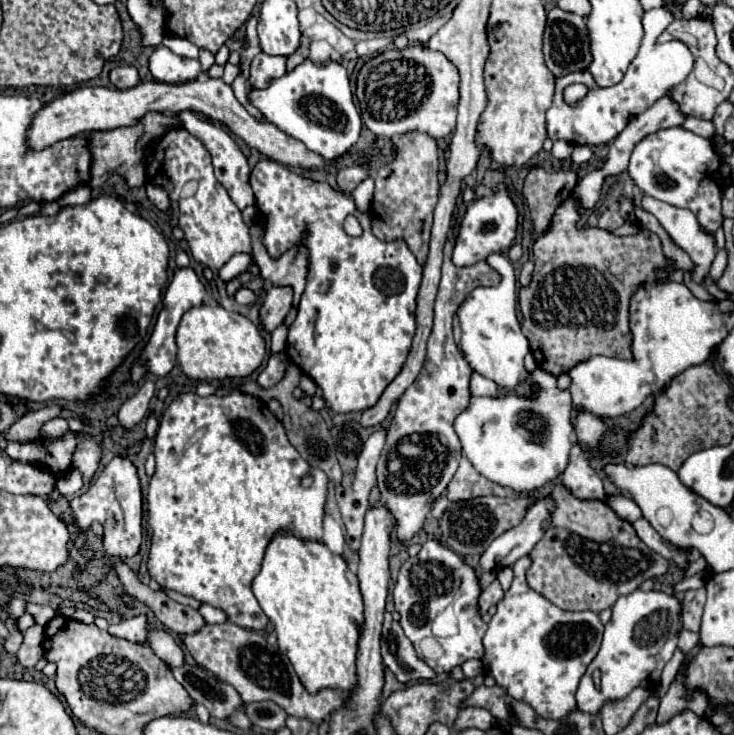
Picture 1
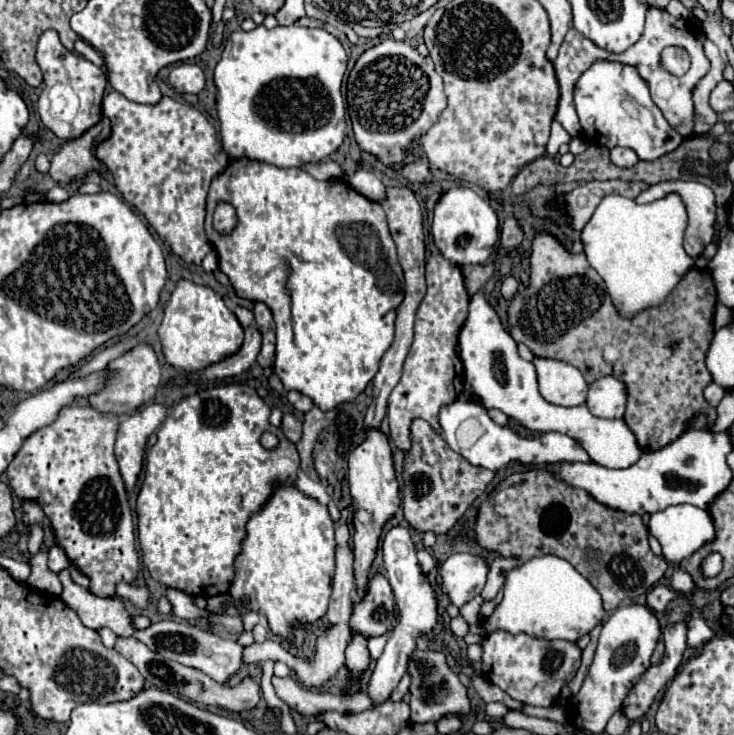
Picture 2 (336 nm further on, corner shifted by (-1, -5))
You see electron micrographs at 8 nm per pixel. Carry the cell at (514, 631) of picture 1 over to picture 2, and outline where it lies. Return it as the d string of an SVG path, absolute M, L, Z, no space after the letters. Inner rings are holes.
M493 632L483 640L483 664L481 672L513 700L531 706L555 704L561 688L575 676L581 660L581 650L573 642L561 640L539 640L527 634L505 634Z

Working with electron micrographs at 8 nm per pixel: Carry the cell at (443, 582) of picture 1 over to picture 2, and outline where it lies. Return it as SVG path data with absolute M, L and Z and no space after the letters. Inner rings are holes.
M393 526L385 532L383 536L383 560L385 560L385 572L387 580L393 588L401 620L395 626L391 638L387 640L387 646L383 654L379 656L375 670L367 682L367 694L373 702L373 706L379 706L389 700L391 692L397 688L401 676L405 674L405 662L409 660L409 654L415 650L417 636L427 634L435 628L437 624L437 600L435 600L435 590L431 588L427 576L421 572L415 556L415 546L409 536L409 530L405 526Z

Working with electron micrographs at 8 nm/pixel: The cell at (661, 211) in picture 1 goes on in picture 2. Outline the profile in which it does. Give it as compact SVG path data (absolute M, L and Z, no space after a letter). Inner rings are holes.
M663 180L663 182L657 182L657 184L651 184L645 192L641 192L635 202L637 204L645 204L645 202L653 202L657 198L663 198L665 194L671 194L671 192L677 192L681 194L683 202L685 202L685 208L687 208L687 214L689 214L689 226L687 226L687 232L685 232L685 252L693 258L701 256L705 246L713 240L715 236L715 194L713 190L709 190L705 184L701 182L693 182L693 180Z

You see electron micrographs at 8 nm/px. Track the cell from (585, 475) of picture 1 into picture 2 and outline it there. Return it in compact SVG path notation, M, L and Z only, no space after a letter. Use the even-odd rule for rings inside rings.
M533 358L539 392L547 402L557 406L579 406L587 398L587 382L583 374L563 360Z

